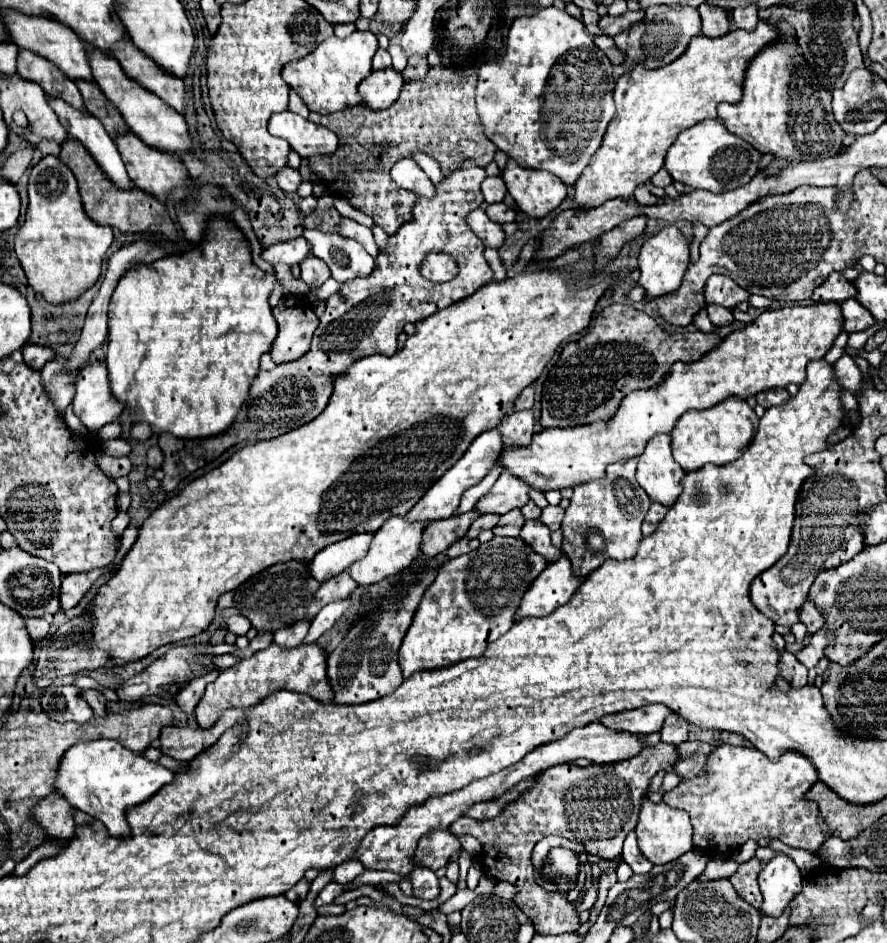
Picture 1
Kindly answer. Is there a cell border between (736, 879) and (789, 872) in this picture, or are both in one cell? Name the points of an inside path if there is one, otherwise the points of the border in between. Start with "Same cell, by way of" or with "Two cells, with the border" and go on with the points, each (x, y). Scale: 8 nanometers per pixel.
Two cells, with the border (758, 909), (761, 908), (761, 903), (763, 902), (762, 893), (758, 884), (758, 876), (759, 873), (761, 873), (761, 871), (765, 868), (766, 862)

